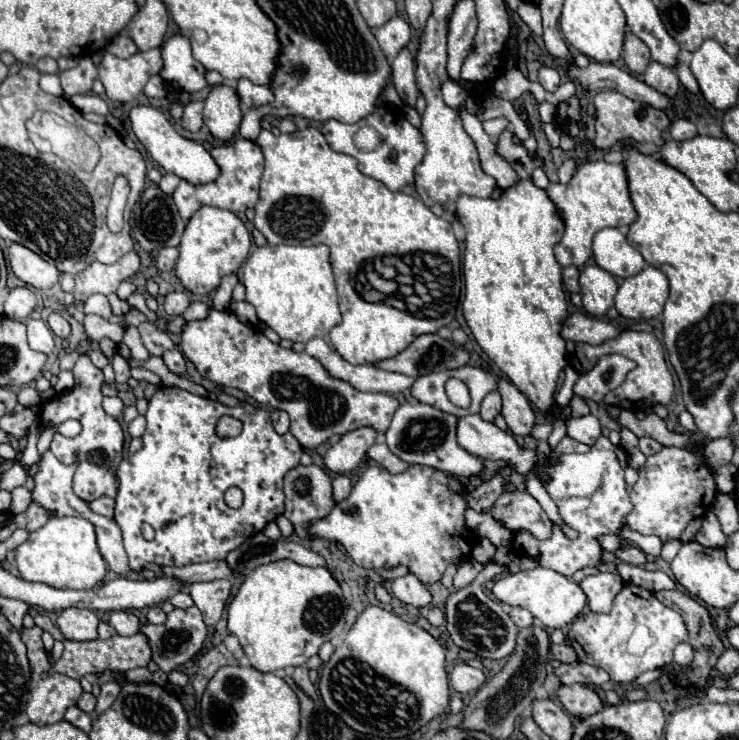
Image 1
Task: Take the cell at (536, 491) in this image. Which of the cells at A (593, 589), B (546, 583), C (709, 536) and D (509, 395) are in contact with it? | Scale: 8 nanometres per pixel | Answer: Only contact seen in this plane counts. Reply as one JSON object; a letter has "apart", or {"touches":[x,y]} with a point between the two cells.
{"A":"apart","B":"apart","C":"apart","D":"apart"}

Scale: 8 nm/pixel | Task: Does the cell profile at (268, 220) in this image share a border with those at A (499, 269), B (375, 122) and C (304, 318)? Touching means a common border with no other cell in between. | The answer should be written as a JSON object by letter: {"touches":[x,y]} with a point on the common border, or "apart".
{"A":{"touches":[461,276]},"B":{"touches":[357,164]},"C":{"touches":[331,270]}}

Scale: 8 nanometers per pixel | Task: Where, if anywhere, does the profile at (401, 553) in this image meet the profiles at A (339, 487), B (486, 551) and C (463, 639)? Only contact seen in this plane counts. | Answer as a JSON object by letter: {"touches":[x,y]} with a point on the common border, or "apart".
{"A":{"touches":[349,494]},"B":{"touches":[473,547]},"C":"apart"}

